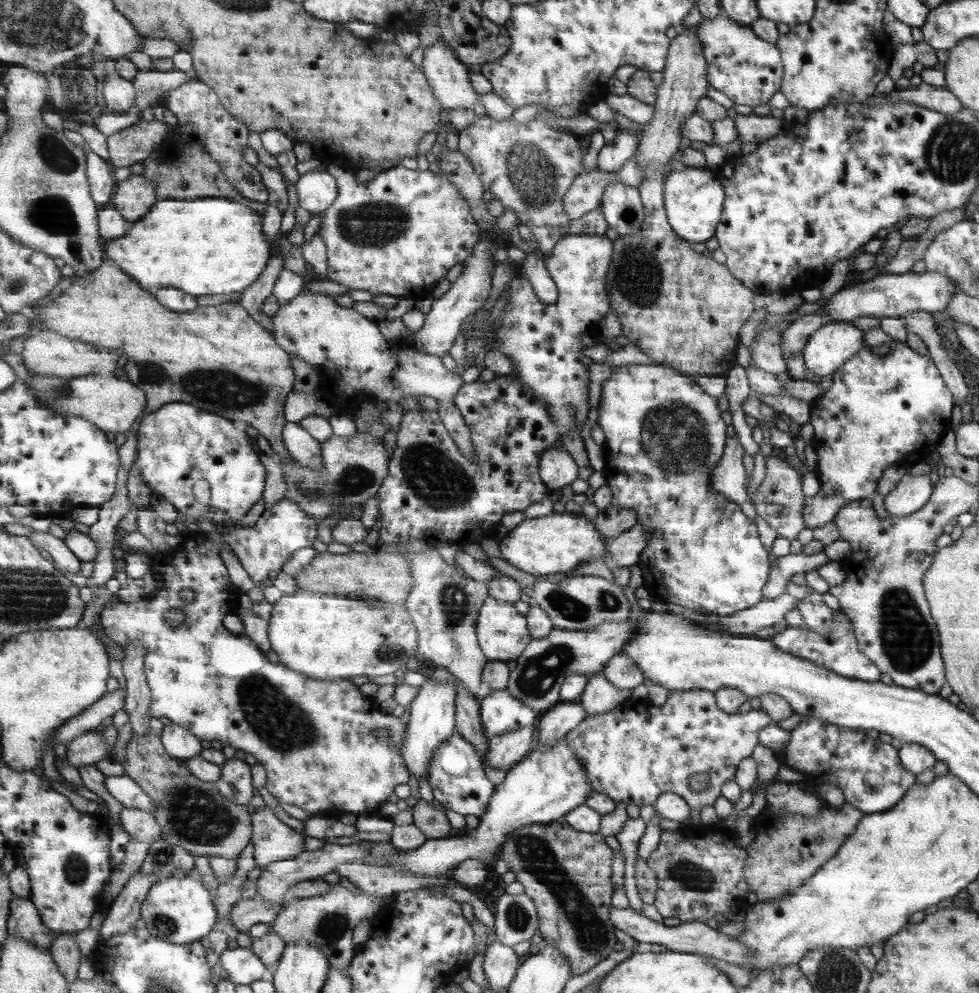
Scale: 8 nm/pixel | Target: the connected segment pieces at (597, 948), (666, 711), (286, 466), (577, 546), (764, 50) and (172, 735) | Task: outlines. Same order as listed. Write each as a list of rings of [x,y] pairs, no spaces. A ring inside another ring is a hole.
[[[565,820],[561,824],[551,821],[518,828],[506,838],[500,850],[499,858],[508,865],[509,872],[514,873],[515,881],[522,884],[524,893],[535,907],[539,921],[537,932],[543,938],[542,943],[553,945],[555,951],[563,955],[563,959],[569,963],[571,977],[582,975],[605,960],[616,943],[614,926],[610,922],[610,896],[614,892],[611,883],[611,852],[600,833],[577,832],[569,828]]]
[[[686,690],[671,692],[659,707],[653,706],[649,698],[637,699],[632,708],[624,708],[623,703],[613,710],[591,716],[585,716],[575,728],[564,734],[564,740],[570,745],[572,753],[586,772],[586,781],[590,790],[604,794],[613,802],[625,806],[652,805],[655,799],[665,792],[673,792],[686,801],[691,810],[701,810],[704,806],[713,806],[720,795],[721,785],[733,780],[737,764],[751,756],[758,743],[759,731],[771,724],[769,715],[751,709],[745,714],[725,714],[717,708],[712,692],[705,690]],[[693,773],[705,773],[708,778],[706,786],[700,792],[691,792],[686,777]]]
[[[357,433],[349,437],[331,436],[322,444],[323,471],[315,473],[295,461],[295,458],[280,461],[287,490],[285,499],[295,502],[305,514],[313,518],[327,517],[345,506],[363,505],[376,497],[390,472],[389,451],[386,438],[373,438],[368,433]]]
[[[552,512],[541,518],[523,519],[498,541],[499,556],[511,566],[533,577],[571,571],[586,561],[603,556],[606,542],[583,514]]]
[[[723,14],[715,19],[702,19],[694,29],[703,44],[711,88],[722,92],[734,104],[751,107],[767,105],[771,96],[779,92],[782,61],[776,44],[764,41],[750,26],[735,23]]]
[[[170,721],[162,729],[160,739],[167,752],[176,759],[192,759],[201,754],[203,744],[190,730]]]

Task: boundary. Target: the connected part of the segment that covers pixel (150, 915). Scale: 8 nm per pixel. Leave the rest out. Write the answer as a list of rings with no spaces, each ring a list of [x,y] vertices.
[[[167,877],[152,886],[142,904],[142,919],[146,930],[155,938],[179,945],[206,939],[215,930],[217,908],[205,883],[193,877]]]

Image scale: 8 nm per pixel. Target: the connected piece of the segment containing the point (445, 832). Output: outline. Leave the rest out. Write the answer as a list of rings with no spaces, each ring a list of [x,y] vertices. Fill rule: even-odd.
[[[417,799],[409,806],[413,826],[416,826],[426,839],[447,838],[451,834],[449,821],[442,811],[431,806],[430,802]]]

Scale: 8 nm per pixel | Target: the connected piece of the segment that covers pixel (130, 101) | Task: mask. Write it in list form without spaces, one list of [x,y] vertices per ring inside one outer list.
[[[114,68],[110,70],[104,86],[107,110],[111,112],[129,112],[138,102],[134,82],[126,80]]]

